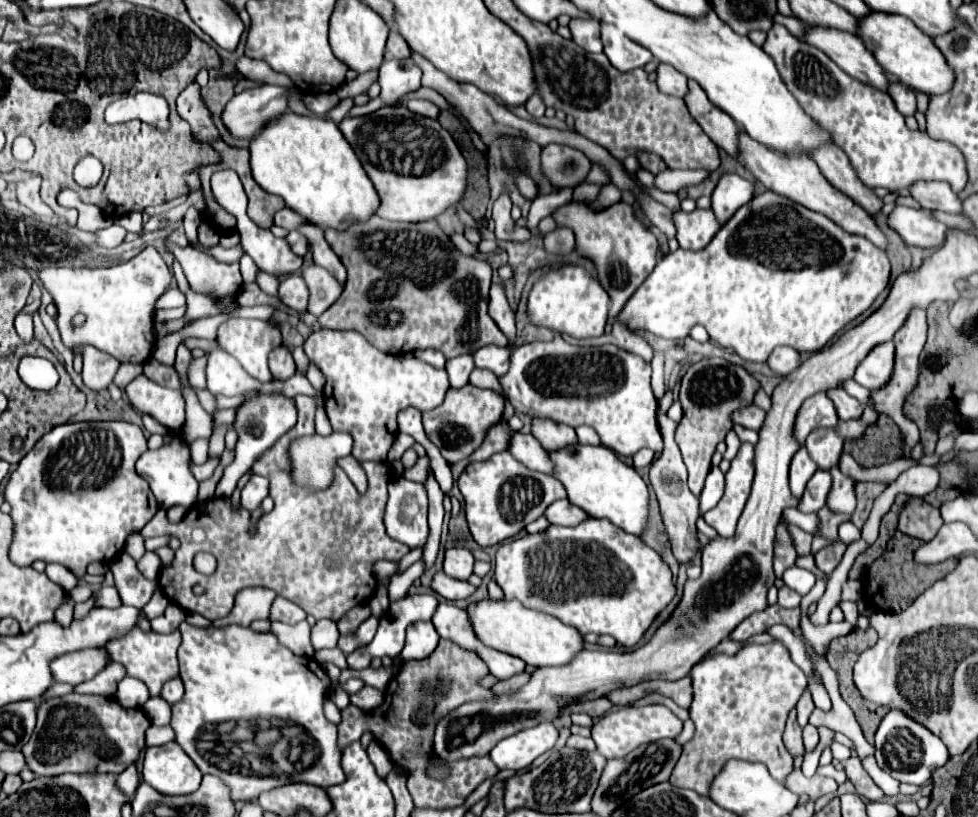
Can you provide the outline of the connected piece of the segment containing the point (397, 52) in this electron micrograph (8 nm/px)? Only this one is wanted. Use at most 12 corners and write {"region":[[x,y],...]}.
{"region":[[395,28],[387,38],[385,60],[409,58],[409,44]]}

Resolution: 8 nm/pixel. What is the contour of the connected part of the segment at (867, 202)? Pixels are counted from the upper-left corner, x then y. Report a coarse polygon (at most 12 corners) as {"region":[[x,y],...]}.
{"region":[[827,144],[813,152],[823,176],[871,216],[883,200],[867,188],[847,154]]}

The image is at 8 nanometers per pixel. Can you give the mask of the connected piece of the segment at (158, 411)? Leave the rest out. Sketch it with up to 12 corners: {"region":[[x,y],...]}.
{"region":[[141,374],[125,392],[139,412],[181,436],[185,402],[179,390]]}

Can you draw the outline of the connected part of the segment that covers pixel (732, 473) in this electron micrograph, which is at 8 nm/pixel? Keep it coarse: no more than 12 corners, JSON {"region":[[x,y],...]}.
{"region":[[741,444],[721,502],[703,514],[721,538],[735,536],[755,476],[755,448]]}

